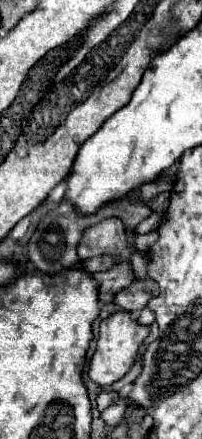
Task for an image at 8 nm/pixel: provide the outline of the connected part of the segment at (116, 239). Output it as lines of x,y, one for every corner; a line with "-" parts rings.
107,218
85,230
83,240
77,246
77,254
81,260
89,260
93,256
111,252
117,258
121,256
123,260
129,260
131,250
129,250
129,246
123,248
125,244
127,244
127,240
125,240
123,222
119,218

